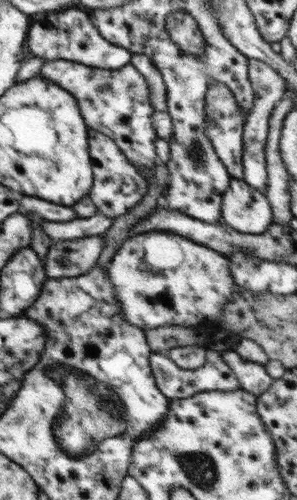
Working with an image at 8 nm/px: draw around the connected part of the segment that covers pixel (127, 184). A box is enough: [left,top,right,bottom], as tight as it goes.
[88,128,148,220]

